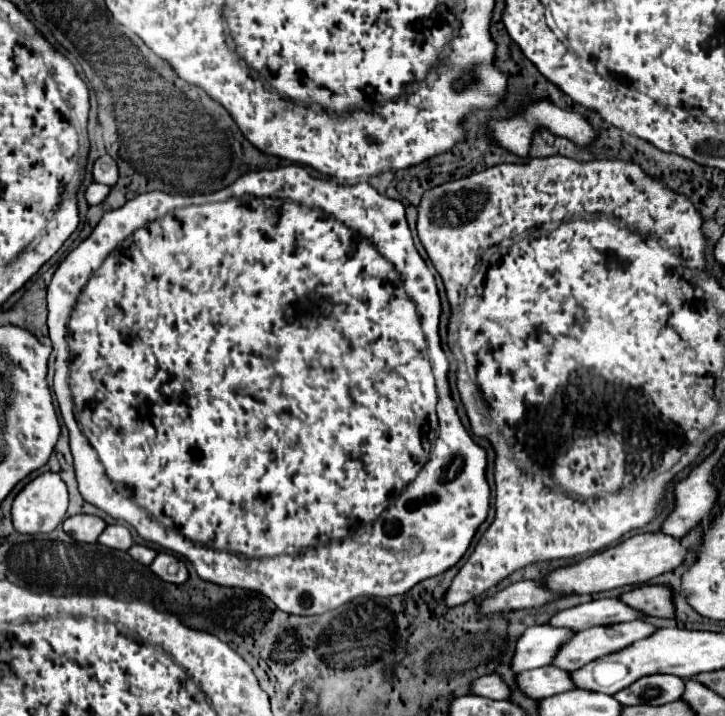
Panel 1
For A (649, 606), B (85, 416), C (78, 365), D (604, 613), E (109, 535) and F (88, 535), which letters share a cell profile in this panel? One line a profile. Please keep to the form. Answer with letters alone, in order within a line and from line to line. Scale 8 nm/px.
A
B C
D
E
F

